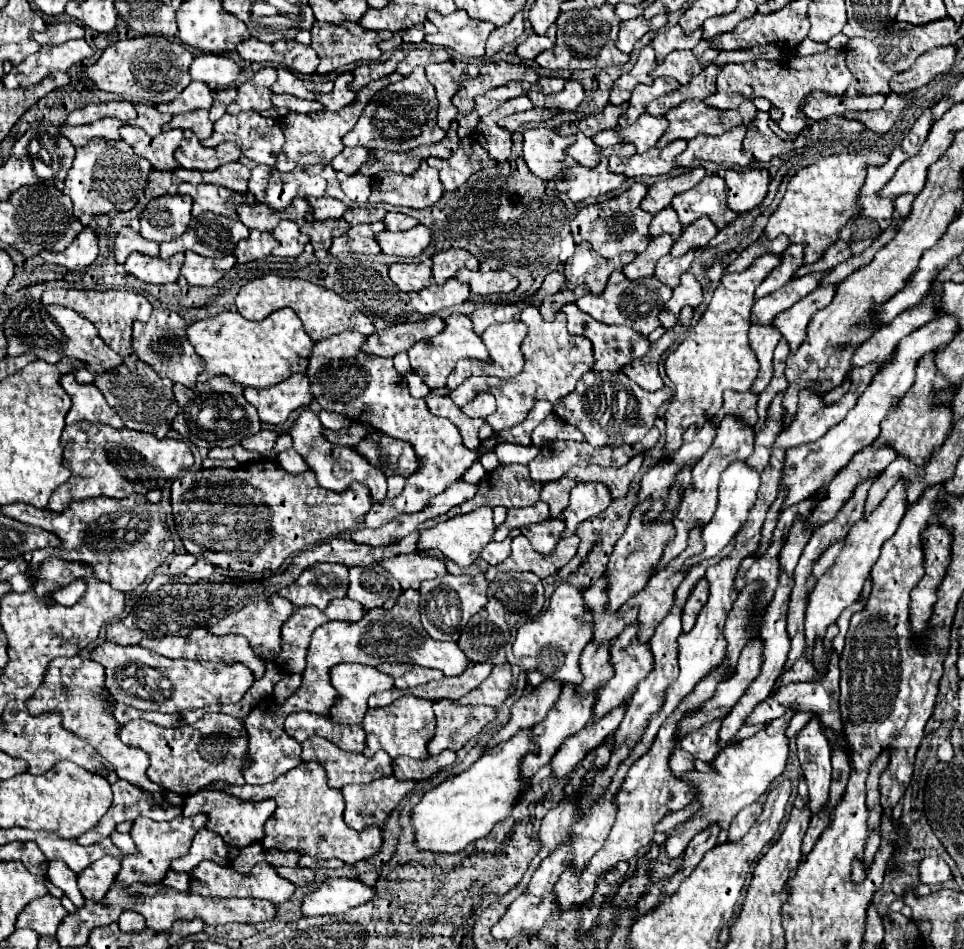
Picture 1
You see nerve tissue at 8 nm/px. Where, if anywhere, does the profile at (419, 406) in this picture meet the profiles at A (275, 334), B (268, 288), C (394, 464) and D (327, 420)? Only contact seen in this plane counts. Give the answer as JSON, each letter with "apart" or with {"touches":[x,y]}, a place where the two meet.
{"A":{"touches":[309,356]},"B":{"touches":[340,333]},"C":{"touches":[409,443]},"D":{"touches":[337,413]}}

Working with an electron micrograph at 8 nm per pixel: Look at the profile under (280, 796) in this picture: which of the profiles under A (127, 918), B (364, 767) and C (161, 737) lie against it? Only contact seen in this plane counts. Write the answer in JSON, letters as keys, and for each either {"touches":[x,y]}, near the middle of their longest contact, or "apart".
{"A":"apart","B":{"touches":[325,773]},"C":{"touches":[237,784]}}

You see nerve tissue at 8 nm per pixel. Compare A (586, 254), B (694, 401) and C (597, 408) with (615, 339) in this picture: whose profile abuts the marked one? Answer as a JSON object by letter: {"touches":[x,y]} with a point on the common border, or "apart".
{"A":"apart","B":"apart","C":{"touches":[606,370]}}

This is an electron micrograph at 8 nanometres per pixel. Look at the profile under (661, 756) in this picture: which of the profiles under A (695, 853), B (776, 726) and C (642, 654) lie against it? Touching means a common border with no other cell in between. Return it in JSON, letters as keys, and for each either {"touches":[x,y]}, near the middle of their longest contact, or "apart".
{"A":"apart","B":{"touches":[689,785]},"C":"apart"}

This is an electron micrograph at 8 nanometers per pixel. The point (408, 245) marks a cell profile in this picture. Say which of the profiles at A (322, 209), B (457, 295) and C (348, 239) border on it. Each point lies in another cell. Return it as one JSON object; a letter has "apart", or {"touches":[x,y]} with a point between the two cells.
{"A":"apart","B":"apart","C":{"touches":[377,241]}}

